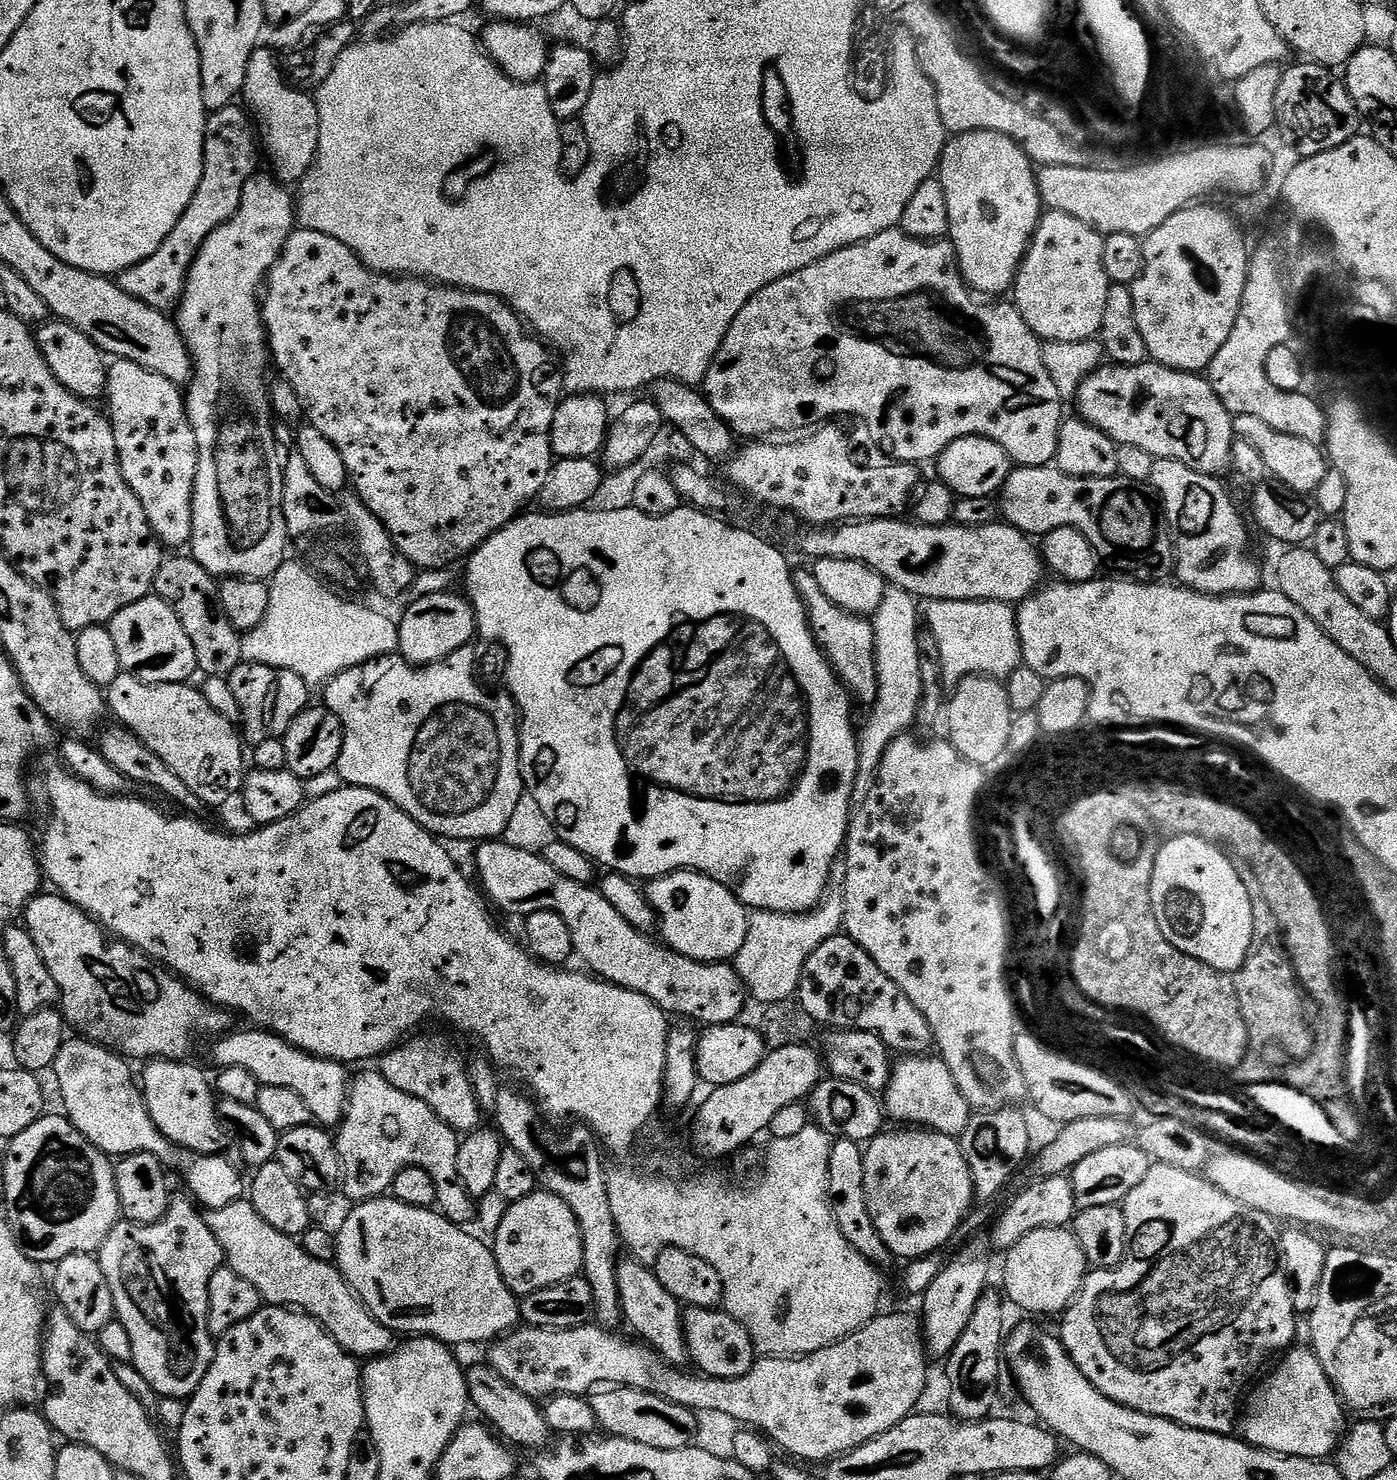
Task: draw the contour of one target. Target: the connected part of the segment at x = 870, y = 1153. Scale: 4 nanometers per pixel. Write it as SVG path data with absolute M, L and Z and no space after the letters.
M885 1130L879 1136L875 1136L867 1141L866 1151L864 1153L864 1165L866 1166L866 1202L870 1210L870 1218L874 1222L874 1226L878 1230L878 1234L882 1234L884 1245L888 1248L889 1253L893 1257L905 1256L905 1261L911 1262L917 1260L920 1256L930 1256L941 1251L947 1240L951 1241L957 1233L961 1231L960 1223L964 1220L964 1215L968 1212L968 1207L974 1204L974 1193L972 1191L972 1175L970 1174L970 1166L966 1162L966 1158L960 1149L960 1141L955 1136L947 1136L941 1132L933 1132L931 1130L896 1130L900 1132L891 1132Z

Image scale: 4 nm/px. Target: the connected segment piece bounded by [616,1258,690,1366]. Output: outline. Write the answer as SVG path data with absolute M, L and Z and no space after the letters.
M631 1258L621 1259L617 1263L616 1277L623 1323L628 1323L641 1336L637 1337L657 1352L661 1360L672 1366L687 1365L690 1353L688 1339L684 1336L684 1314L674 1294L670 1294L670 1290L658 1282L655 1271L649 1265L640 1264Z

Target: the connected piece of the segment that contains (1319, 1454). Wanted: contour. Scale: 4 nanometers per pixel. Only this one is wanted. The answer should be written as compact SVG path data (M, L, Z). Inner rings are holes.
M1293 1346L1283 1353L1279 1360L1280 1365L1264 1381L1261 1379L1255 1385L1256 1393L1253 1396L1251 1393L1247 1397L1242 1408L1242 1415L1238 1420L1239 1435L1244 1443L1267 1452L1277 1452L1279 1456L1297 1456L1307 1460L1327 1461L1339 1448L1346 1431L1346 1423L1344 1424L1346 1409L1330 1378L1326 1378L1326 1370L1322 1370L1322 1362L1318 1362L1311 1347Z

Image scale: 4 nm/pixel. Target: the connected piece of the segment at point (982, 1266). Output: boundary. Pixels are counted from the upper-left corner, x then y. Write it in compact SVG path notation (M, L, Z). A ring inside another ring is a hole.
M964 1252L954 1260L949 1259L938 1278L928 1287L922 1297L924 1316L922 1315L922 1331L927 1351L933 1357L947 1358L954 1350L958 1338L962 1338L962 1330L970 1322L974 1314L974 1306L978 1306L984 1297L988 1284L988 1260L980 1252Z

